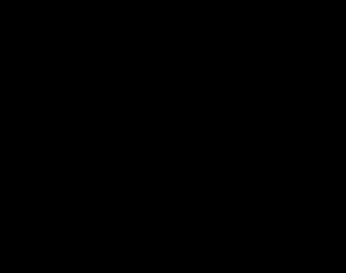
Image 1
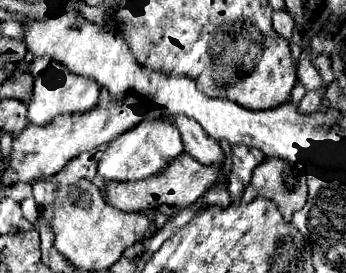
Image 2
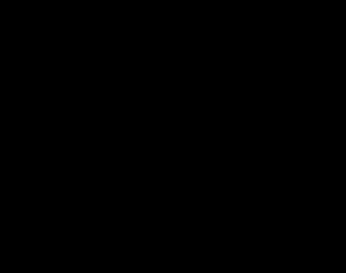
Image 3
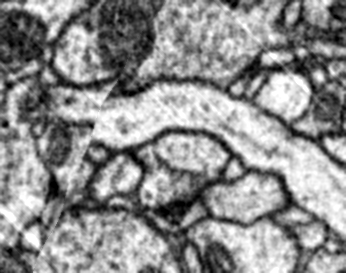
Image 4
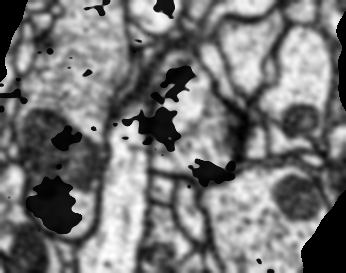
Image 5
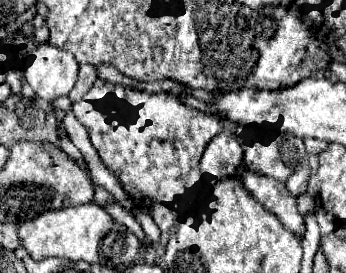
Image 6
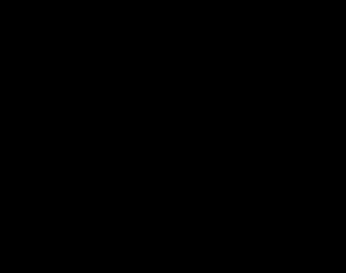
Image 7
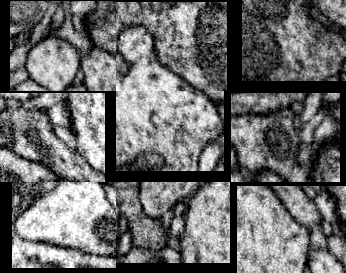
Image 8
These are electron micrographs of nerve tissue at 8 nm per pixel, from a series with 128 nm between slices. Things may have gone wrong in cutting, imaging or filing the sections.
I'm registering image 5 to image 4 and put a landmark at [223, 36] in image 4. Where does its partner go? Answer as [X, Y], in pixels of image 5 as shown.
[85, 49]

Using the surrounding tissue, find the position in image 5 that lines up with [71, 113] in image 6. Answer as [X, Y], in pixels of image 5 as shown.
[180, 34]

